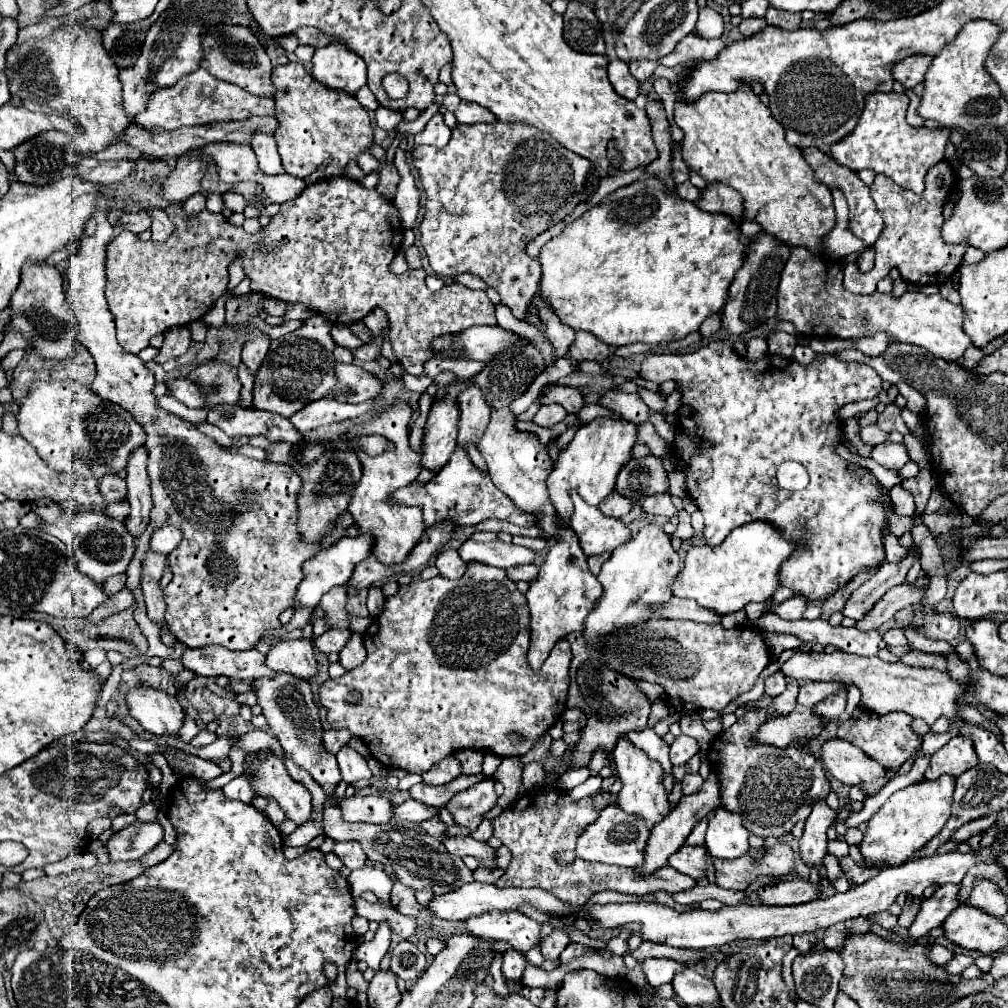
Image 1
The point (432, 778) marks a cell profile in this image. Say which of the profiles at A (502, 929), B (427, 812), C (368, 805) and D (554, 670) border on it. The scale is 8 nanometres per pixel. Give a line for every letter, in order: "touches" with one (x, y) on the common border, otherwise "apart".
A: apart
B: apart
C: apart
D: touches (437, 761)

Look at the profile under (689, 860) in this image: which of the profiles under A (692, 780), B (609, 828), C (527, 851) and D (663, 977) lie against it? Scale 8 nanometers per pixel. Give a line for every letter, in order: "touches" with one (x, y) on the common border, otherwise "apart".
A: apart
B: apart
C: touches (681, 872)
D: apart

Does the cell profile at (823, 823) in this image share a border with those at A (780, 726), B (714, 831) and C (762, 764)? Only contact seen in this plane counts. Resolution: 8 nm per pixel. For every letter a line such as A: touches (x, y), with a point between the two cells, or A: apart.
A: apart
B: apart
C: touches (812, 807)

